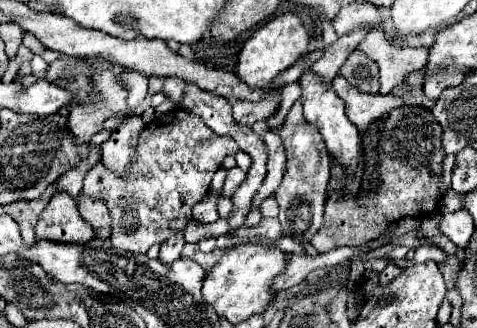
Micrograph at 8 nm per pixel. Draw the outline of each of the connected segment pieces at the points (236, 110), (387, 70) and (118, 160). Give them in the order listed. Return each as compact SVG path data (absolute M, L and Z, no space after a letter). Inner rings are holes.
M279 96L261 100L261 102L239 100L239 102L233 104L233 118L237 122L249 122L249 126L251 126L255 120L269 118L277 106L279 106Z
M371 30L357 48L377 62L381 94L389 94L407 78L407 74L421 70L427 62L427 48L395 48L379 30Z
M141 116L123 118L121 124L115 130L111 130L109 140L101 144L103 164L107 164L113 172L123 174L125 166L133 160L133 150L143 126L145 122L141 120Z

